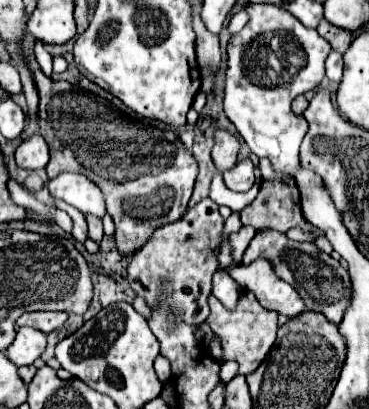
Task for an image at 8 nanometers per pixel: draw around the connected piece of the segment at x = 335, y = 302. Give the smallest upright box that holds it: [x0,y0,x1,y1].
[242,229,352,323]

